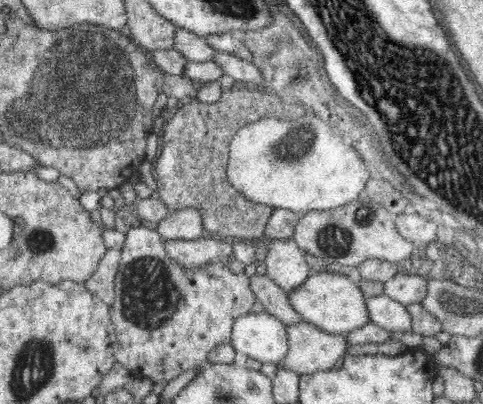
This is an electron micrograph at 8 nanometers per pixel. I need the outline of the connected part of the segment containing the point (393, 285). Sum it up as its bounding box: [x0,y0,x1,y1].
[383,274,427,306]

